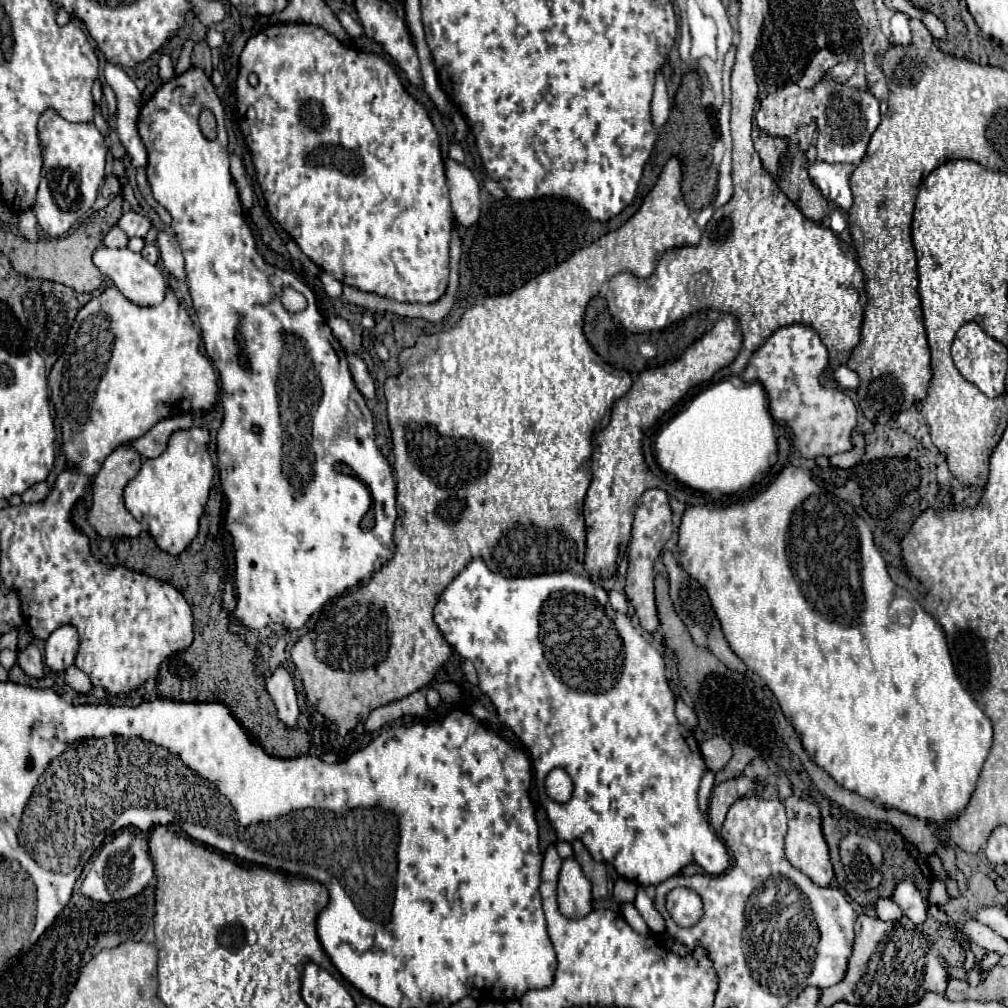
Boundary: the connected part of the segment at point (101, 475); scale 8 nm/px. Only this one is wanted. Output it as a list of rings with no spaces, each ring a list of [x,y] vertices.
[[[129,443],[117,447],[105,459],[101,471],[93,479],[93,507],[89,511],[89,523],[95,527],[95,531],[99,535],[103,535],[103,537],[137,537],[139,535],[141,525],[125,509],[125,501],[123,501],[123,489],[139,473],[139,469],[141,469],[141,455]]]

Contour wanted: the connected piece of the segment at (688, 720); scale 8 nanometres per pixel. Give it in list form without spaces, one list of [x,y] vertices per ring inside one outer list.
[[[677,699],[677,701],[675,701],[675,715],[677,715],[677,719],[679,719],[687,729],[695,729],[697,717],[695,717],[693,709],[683,703],[683,699]]]

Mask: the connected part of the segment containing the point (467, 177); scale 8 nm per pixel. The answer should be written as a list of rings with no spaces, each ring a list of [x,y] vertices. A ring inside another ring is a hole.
[[[451,157],[445,159],[445,173],[447,173],[449,191],[451,191],[451,207],[457,223],[473,225],[473,221],[477,221],[481,211],[477,179],[465,165],[453,161]]]

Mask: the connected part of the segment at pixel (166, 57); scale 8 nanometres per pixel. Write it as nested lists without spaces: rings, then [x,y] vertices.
[[[161,53],[161,57],[159,57],[159,75],[161,75],[163,81],[169,81],[175,75],[169,53]]]

